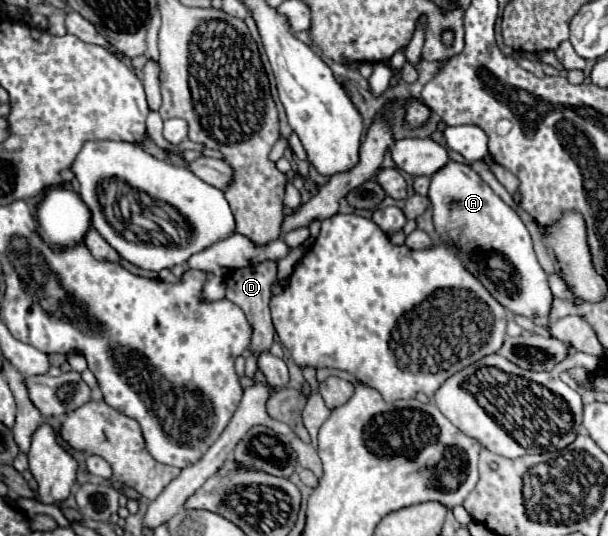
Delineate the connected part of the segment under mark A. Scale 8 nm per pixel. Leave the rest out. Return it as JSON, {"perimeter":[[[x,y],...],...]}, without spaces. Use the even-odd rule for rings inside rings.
{"perimeter":[[[450,161],[444,169],[432,175],[428,199],[432,205],[432,221],[436,227],[438,241],[452,247],[458,253],[464,267],[480,279],[480,283],[492,293],[492,297],[496,297],[496,301],[500,301],[500,305],[504,305],[508,313],[522,315],[528,319],[550,315],[554,297],[548,285],[548,273],[540,267],[536,259],[532,237],[526,225],[518,217],[518,213],[502,201],[502,197],[498,197],[468,165]],[[476,251],[502,253],[514,265],[514,285],[518,289],[514,297],[510,297],[504,289],[496,289],[496,285],[484,275],[484,271],[480,271],[478,263],[474,263]]]}

